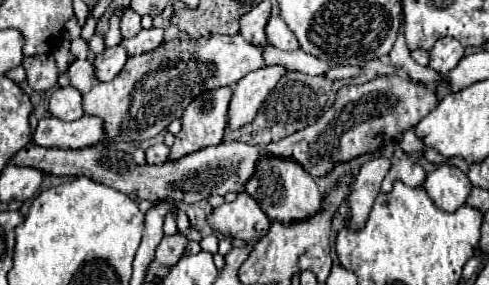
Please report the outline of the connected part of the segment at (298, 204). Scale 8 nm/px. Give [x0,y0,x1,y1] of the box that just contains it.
[245,158,321,224]

